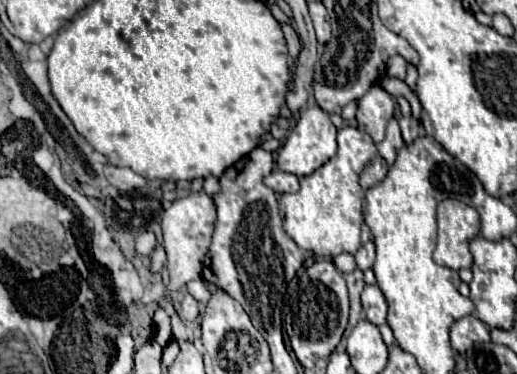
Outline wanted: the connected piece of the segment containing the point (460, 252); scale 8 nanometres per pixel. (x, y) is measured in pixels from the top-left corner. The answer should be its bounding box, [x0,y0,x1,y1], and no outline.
[434,199,480,271]

